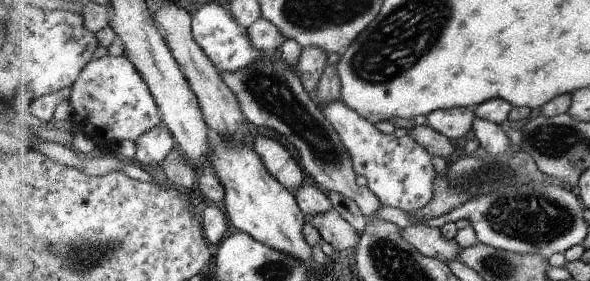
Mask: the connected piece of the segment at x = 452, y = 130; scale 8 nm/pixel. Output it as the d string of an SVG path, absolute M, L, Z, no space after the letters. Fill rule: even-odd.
M470 107L436 110L427 115L428 125L449 140L463 138L473 129L474 111Z

